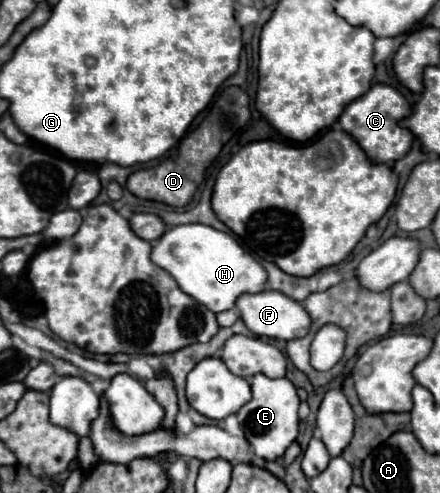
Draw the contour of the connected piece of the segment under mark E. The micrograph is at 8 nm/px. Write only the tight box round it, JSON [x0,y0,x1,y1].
[236,373,300,461]

